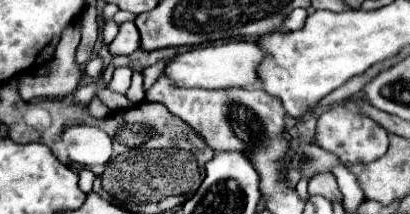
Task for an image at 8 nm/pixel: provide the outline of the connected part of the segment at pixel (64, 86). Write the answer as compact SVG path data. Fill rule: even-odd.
M82 16L62 32L62 40L56 48L54 60L50 60L50 72L46 76L22 74L18 78L18 92L24 102L34 98L62 98L74 92L74 86L80 82L80 66L74 62L74 52L80 40Z

